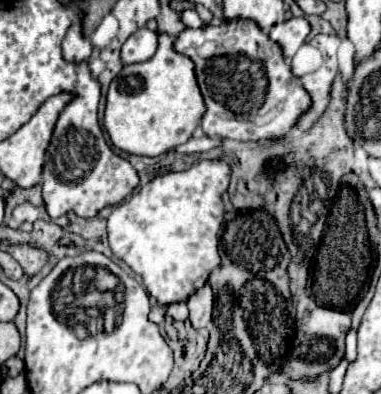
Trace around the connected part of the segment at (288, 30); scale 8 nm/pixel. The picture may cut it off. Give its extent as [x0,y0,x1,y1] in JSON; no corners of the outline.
[270,17,310,59]

